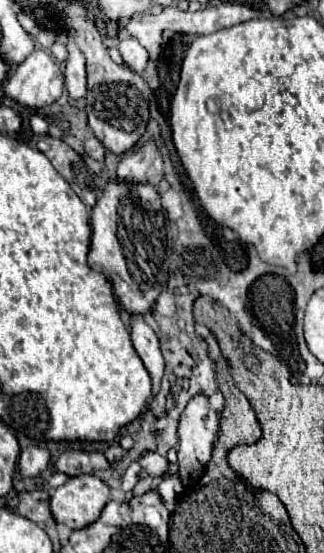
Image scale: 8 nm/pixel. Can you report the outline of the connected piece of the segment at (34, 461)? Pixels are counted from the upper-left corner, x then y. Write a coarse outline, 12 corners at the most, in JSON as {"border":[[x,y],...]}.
{"border":[[27,447],[17,469],[23,477],[37,477],[49,465],[49,451]]}

